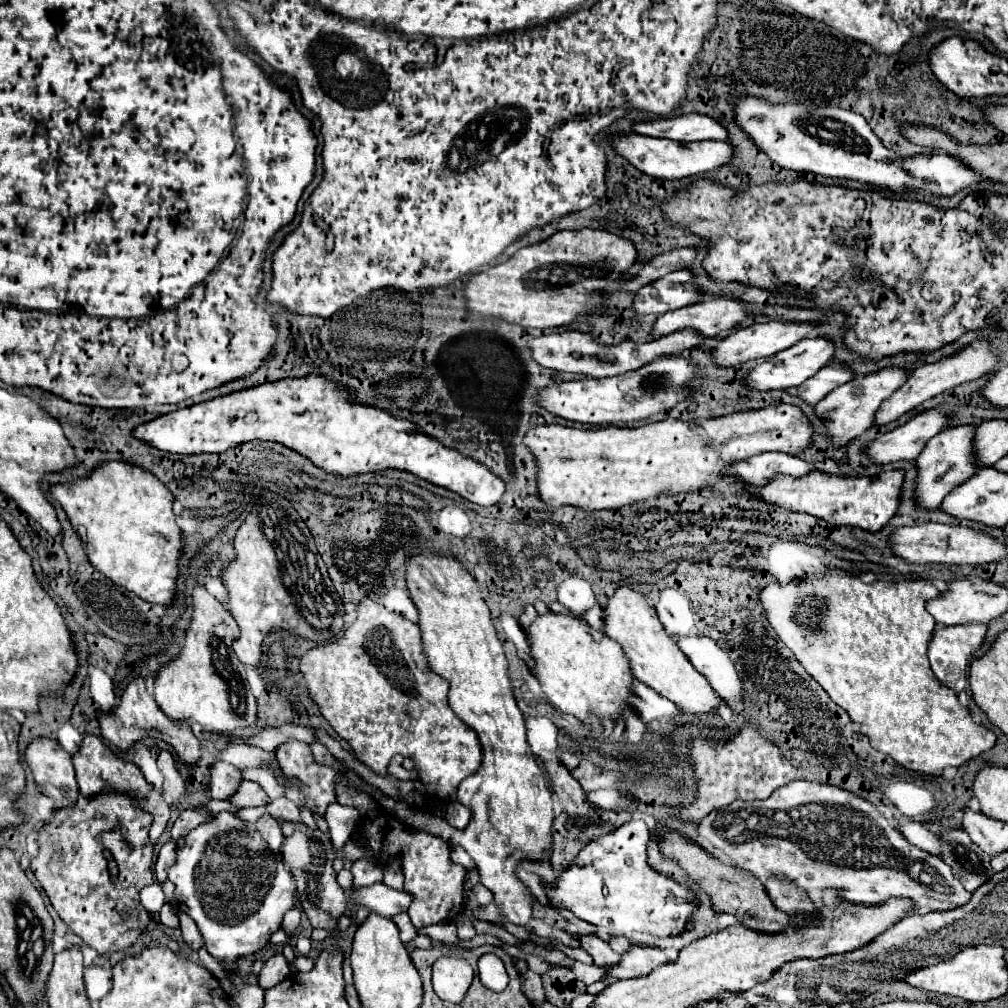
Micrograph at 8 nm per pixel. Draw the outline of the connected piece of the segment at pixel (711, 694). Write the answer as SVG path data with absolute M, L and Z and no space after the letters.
M619 587L615 591L611 601L607 601L607 635L615 639L627 653L635 679L673 701L681 711L691 715L703 715L715 713L721 707L721 697L717 695L717 691L699 671L695 671L689 659L665 633L655 609L641 593L629 587Z

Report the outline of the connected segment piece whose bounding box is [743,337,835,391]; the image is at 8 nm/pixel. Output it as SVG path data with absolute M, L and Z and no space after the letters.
M823 337L817 339L801 339L799 343L795 343L789 349L783 349L779 353L775 353L773 357L755 363L749 373L743 377L743 385L755 391L771 391L771 389L787 389L787 387L795 387L803 381L807 381L811 375L815 375L823 365L827 365L831 361L833 355L833 343L829 343Z

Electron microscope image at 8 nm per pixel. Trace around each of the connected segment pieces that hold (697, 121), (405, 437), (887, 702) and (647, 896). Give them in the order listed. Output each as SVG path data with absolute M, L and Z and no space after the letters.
M697 113L677 115L677 117L667 117L667 119L637 121L633 125L633 131L641 135L649 135L649 137L665 137L665 139L683 141L683 143L727 139L727 131L723 129L723 125L711 121L711 117L703 117Z
M307 375L303 379L281 379L275 383L263 383L253 389L243 389L237 393L229 393L193 407L185 407L167 415L159 415L153 421L147 421L133 429L133 437L167 453L177 455L199 455L199 453L225 453L249 441L275 441L281 443L299 455L307 457L315 467L325 473L333 473L339 477L353 477L363 473L377 473L385 469L399 469L417 475L433 485L445 487L463 499L477 505L495 505L503 495L503 481L495 477L489 469L483 469L477 461L469 457L459 457L455 449L447 449L439 445L439 441L431 441L431 437L417 431L417 427L401 417L393 417L387 411L365 407L351 401L351 395L345 387L337 385L331 379L321 375Z
M827 573L823 579L807 579L803 581L801 585L781 585L781 583L773 583L773 585L767 585L763 591L761 591L761 603L765 607L765 613L767 613L767 619L769 623L773 625L775 633L779 635L779 639L793 651L793 655L797 657L797 661L805 667L805 671L827 691L827 695L839 705L843 707L851 721L861 725L859 727L859 733L861 735L867 735L869 741L871 741L871 747L881 751L881 753L887 753L889 757L893 757L899 765L903 765L905 769L911 769L915 773L923 773L923 775L933 775L933 777L939 777L943 773L945 767L961 767L965 761L989 751L997 737L985 729L983 725L977 725L973 719L971 719L971 713L969 709L965 709L957 695L951 693L945 685L939 685L939 681L935 681L935 675L931 673L931 667L929 667L929 659L927 659L927 647L929 647L929 641L933 637L933 631L935 631L935 619L927 613L925 609L925 603L931 601L931 599L937 599L941 593L939 589L925 581L925 579L919 579L919 581L901 581L901 583L887 583L887 581L873 581L871 585L863 583L859 577L855 575L845 575L845 577L839 577L837 573Z
M633 813L633 819L619 827L613 833L607 833L599 837L597 841L591 841L591 845L583 847L583 853L575 859L575 865L571 869L565 869L555 887L545 887L551 907L565 907L573 911L579 919L597 925L597 927L609 927L619 933L631 933L631 931L641 931L641 933L651 933L655 937L675 937L687 931L687 923L691 923L695 915L695 893L683 885L677 883L675 879L655 871L647 863L647 841L651 839L649 835L649 825L647 825L647 815L645 813Z

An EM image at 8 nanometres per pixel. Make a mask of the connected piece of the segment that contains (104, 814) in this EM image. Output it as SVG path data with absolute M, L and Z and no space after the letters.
M99 797L99 801L89 801L85 811L79 811L77 807L55 811L53 821L39 831L39 855L31 861L31 871L57 915L83 939L83 943L101 955L133 945L151 921L147 909L139 901L139 891L153 883L153 843L149 841L149 827L151 817L139 813L135 801L127 801L127 797Z

